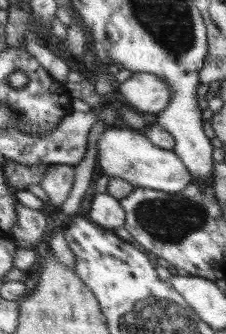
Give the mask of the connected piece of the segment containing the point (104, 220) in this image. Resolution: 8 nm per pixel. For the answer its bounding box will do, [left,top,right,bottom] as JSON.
[88,192,125,231]

